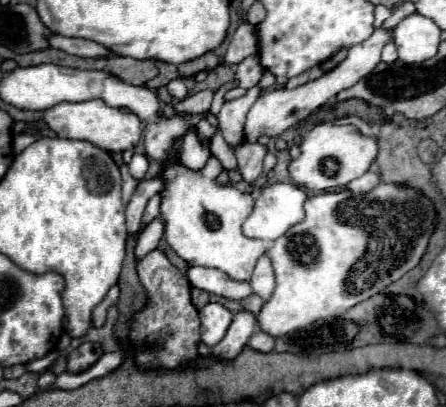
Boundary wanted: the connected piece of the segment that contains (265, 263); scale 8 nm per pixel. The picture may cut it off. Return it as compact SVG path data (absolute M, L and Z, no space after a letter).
M262 255L260 261L256 263L250 285L252 285L252 291L256 295L260 295L264 301L268 301L272 297L274 287L276 287L276 279L274 279L274 271L272 271L272 263L270 263L268 255Z

